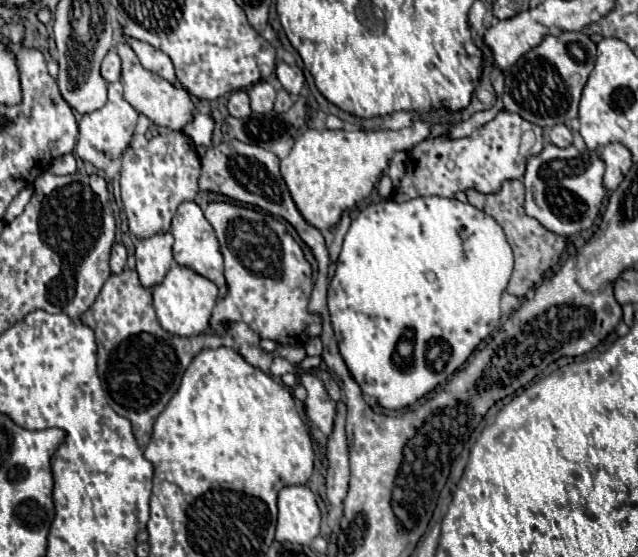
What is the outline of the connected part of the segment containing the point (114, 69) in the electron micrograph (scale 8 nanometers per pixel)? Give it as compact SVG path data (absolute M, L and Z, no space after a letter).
M109 50L101 62L101 76L105 82L117 82L121 78L121 60L117 58L115 50Z

